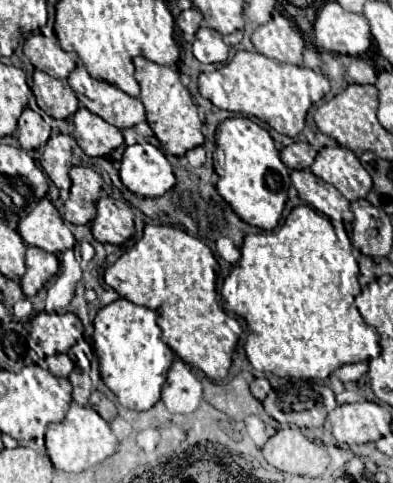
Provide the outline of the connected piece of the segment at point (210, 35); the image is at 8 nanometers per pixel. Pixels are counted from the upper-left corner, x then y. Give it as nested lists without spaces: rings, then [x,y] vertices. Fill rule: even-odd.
[[[199,28],[193,42],[193,56],[203,64],[225,62],[229,56],[229,46],[223,42],[219,32],[211,28]]]

